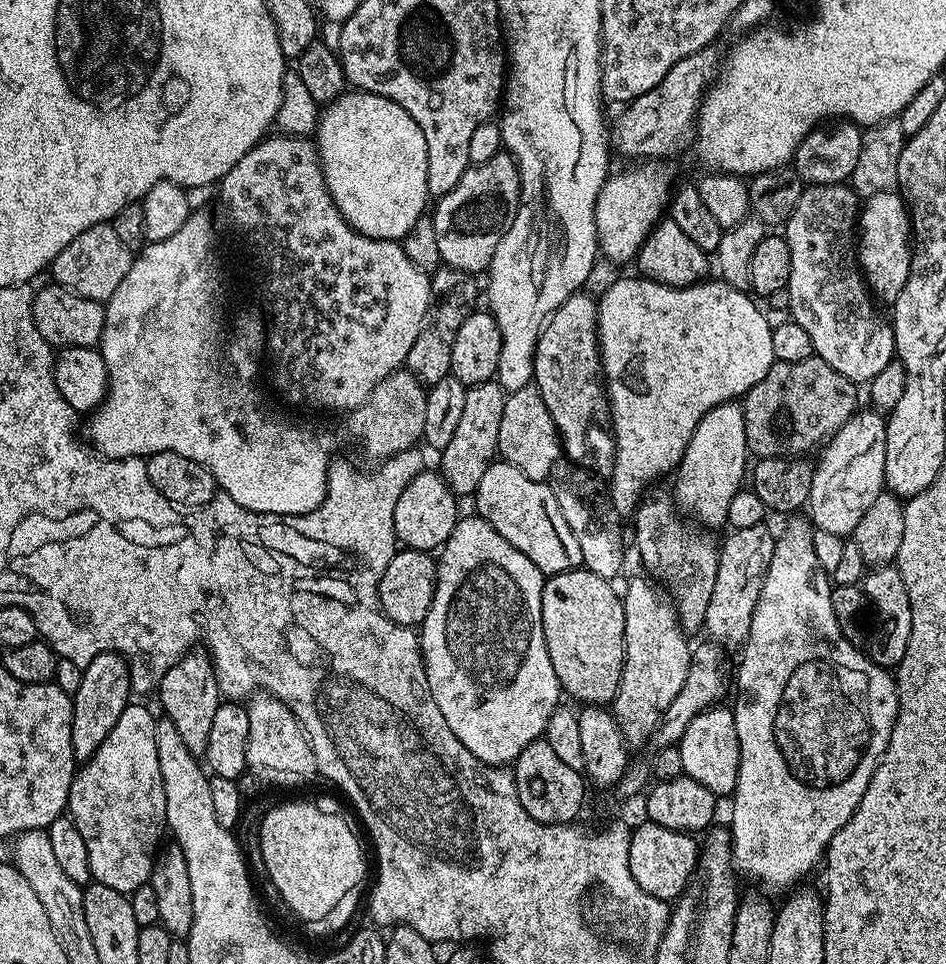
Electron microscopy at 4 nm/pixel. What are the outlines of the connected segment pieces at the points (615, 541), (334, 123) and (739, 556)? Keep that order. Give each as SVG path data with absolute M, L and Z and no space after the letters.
M561 458L554 462L554 470L550 470L547 485L552 489L554 498L558 498L558 506L562 510L570 530L574 530L574 538L578 541L578 550L582 550L582 565L589 572L598 574L598 578L615 581L616 575L624 568L624 536L626 540L626 528L622 525L622 517L612 509L609 497L600 489L601 481L581 464L574 464L567 458Z
M348 90L321 111L314 143L330 198L349 226L370 238L403 241L414 222L425 215L424 203L430 200L426 190L426 134L418 130L418 122L414 122L414 118L410 118L410 114L390 98L373 92Z
M767 523L758 526L731 529L728 537L720 544L720 561L718 562L718 579L714 582L714 595L710 598L710 606L706 606L706 618L703 631L709 632L711 639L725 650L739 649L750 634L750 622L754 618L754 610L758 606L758 598L762 590L762 582L766 578L766 570L772 561L776 536L768 529Z

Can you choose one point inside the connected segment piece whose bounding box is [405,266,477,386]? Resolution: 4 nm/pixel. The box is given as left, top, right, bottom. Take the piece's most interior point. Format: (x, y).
(453, 294)

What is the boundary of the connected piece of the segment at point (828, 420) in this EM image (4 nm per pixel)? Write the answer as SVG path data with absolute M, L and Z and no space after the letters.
M812 355L802 362L782 362L777 360L766 370L766 378L758 382L742 397L744 421L746 422L746 442L753 457L807 457L811 448L819 449L832 435L858 411L856 404L857 385L838 374L821 356Z

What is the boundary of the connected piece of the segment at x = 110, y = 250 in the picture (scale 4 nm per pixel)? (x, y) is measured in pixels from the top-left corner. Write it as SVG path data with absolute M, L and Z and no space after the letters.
M111 223L90 226L90 230L82 230L82 234L54 258L50 265L51 279L82 298L107 302L114 290L118 290L122 278L126 278L126 270L130 270L133 259L133 249L126 247L122 238L114 234Z

